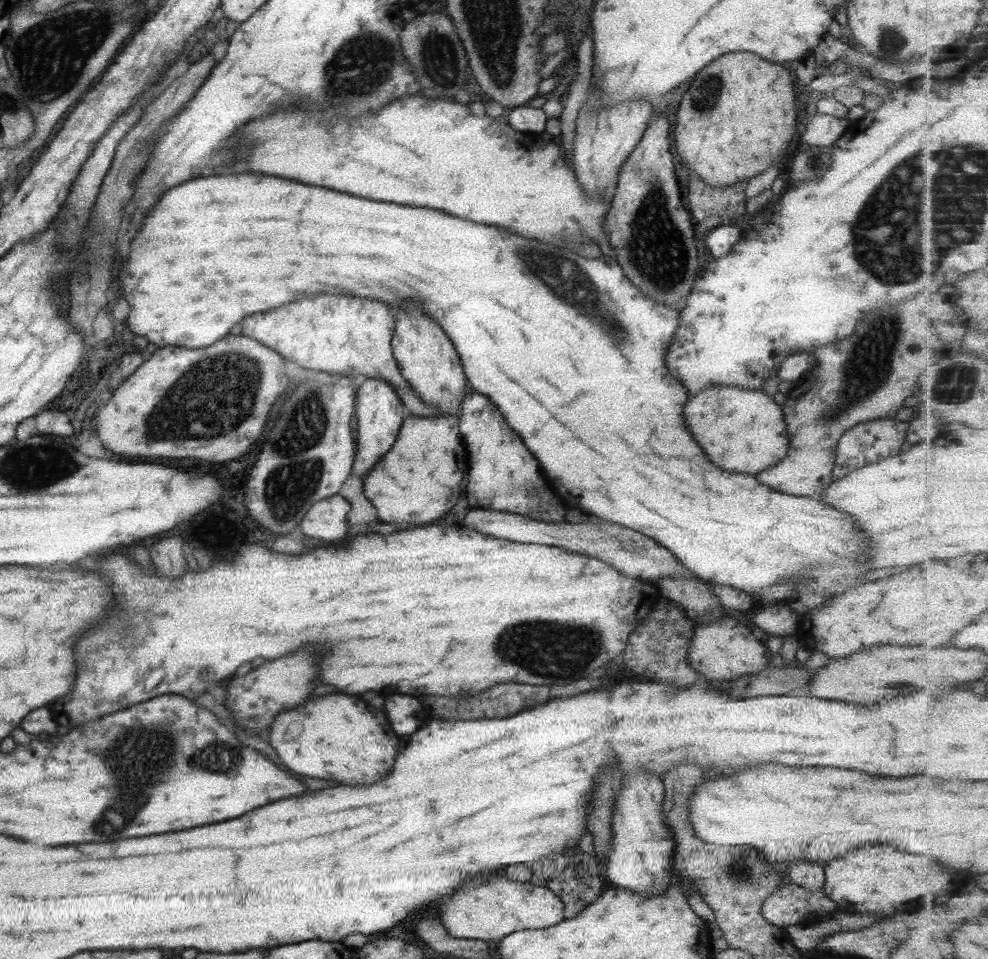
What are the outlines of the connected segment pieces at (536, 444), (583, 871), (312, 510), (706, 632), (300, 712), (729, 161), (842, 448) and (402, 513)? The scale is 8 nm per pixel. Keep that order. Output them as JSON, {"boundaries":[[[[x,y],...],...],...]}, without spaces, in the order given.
{"boundaries":[[[[231,174],[231,176],[209,176],[209,178],[195,178],[195,180],[189,180],[185,184],[179,184],[171,190],[167,190],[163,194],[163,198],[159,200],[159,204],[151,210],[151,214],[145,218],[145,224],[141,228],[141,232],[131,240],[131,248],[129,248],[129,256],[127,256],[127,262],[121,264],[121,270],[119,270],[119,284],[121,284],[121,294],[123,298],[127,300],[127,304],[131,306],[131,312],[127,316],[127,326],[129,330],[135,334],[135,336],[145,336],[149,342],[153,342],[155,346],[189,346],[189,350],[195,348],[203,348],[203,346],[211,346],[213,342],[217,342],[219,338],[223,338],[231,326],[235,326],[237,322],[243,320],[243,316],[249,316],[249,314],[255,314],[255,312],[263,312],[263,310],[269,310],[269,308],[277,308],[277,306],[283,306],[291,300],[297,300],[297,298],[309,298],[313,294],[349,294],[349,296],[359,296],[359,298],[375,298],[379,302],[388,306],[388,309],[393,314],[394,306],[398,303],[405,303],[405,300],[412,300],[420,306],[420,310],[427,314],[429,318],[432,318],[440,327],[447,339],[451,341],[457,356],[460,358],[462,364],[462,371],[466,376],[466,384],[471,392],[479,393],[486,396],[501,412],[501,416],[505,418],[505,422],[509,424],[509,428],[513,428],[523,441],[523,444],[527,447],[527,450],[533,456],[535,460],[539,462],[543,474],[547,476],[553,492],[563,500],[567,502],[567,508],[569,506],[577,506],[582,511],[586,511],[589,515],[598,516],[601,520],[607,522],[614,522],[615,524],[624,526],[628,529],[633,529],[639,534],[644,534],[646,537],[652,538],[657,541],[663,548],[666,548],[674,557],[680,562],[681,566],[687,573],[696,577],[697,579],[707,582],[708,584],[719,586],[731,586],[731,588],[737,588],[741,592],[746,592],[750,596],[761,596],[763,588],[771,586],[773,582],[781,580],[781,578],[787,578],[791,576],[793,572],[799,572],[803,570],[801,574],[801,582],[797,584],[795,592],[797,594],[803,594],[803,592],[827,592],[827,594],[839,594],[839,592],[845,592],[845,590],[851,590],[853,586],[857,586],[861,582],[861,574],[867,572],[867,570],[861,570],[857,566],[857,558],[861,558],[867,550],[867,542],[865,538],[861,538],[863,534],[859,532],[859,528],[855,526],[853,518],[847,518],[847,514],[843,512],[837,512],[833,510],[831,506],[825,506],[821,500],[817,498],[805,498],[797,495],[790,494],[777,494],[770,488],[765,488],[761,482],[757,482],[757,477],[747,476],[747,474],[727,474],[725,470],[717,470],[703,454],[701,458],[701,448],[697,446],[697,442],[691,438],[689,430],[685,428],[683,430],[683,420],[681,420],[681,406],[685,402],[685,390],[667,374],[667,369],[664,367],[664,354],[673,338],[673,333],[676,331],[678,323],[678,311],[677,309],[663,305],[661,302],[653,302],[650,298],[647,298],[640,290],[637,290],[636,286],[629,282],[629,279],[623,274],[623,271],[617,266],[613,258],[607,256],[607,262],[603,260],[597,260],[597,258],[581,258],[577,254],[569,254],[567,250],[563,248],[555,248],[555,246],[547,246],[545,242],[537,242],[537,240],[531,240],[531,238],[521,238],[517,234],[511,234],[507,230],[501,230],[501,228],[495,228],[495,226],[483,226],[483,224],[475,224],[475,222],[467,222],[467,220],[461,220],[461,218],[453,218],[449,214],[443,214],[443,212],[437,212],[437,210],[427,210],[427,208],[409,208],[409,206],[397,206],[397,204],[385,204],[385,202],[373,202],[373,200],[365,200],[365,198],[353,198],[349,194],[341,194],[341,192],[333,192],[333,190],[325,190],[325,188],[317,188],[317,186],[305,186],[305,184],[299,184],[299,182],[293,182],[293,180],[285,180],[285,178],[275,178],[275,176],[257,176],[257,174]]],[[[578,848],[570,849],[565,853],[568,856],[568,865],[558,875],[547,878],[547,888],[561,899],[564,904],[563,916],[565,919],[575,918],[586,906],[593,904],[601,893],[603,882],[597,877],[597,860],[592,853],[583,853]]],[[[334,494],[310,506],[298,529],[305,534],[307,540],[319,542],[337,542],[345,538],[347,532],[347,515],[349,503],[341,496]]],[[[722,616],[717,622],[695,625],[686,659],[693,670],[710,683],[733,681],[744,674],[757,674],[769,663],[764,644],[737,618]]],[[[329,694],[317,700],[309,700],[295,710],[277,714],[271,724],[269,742],[281,762],[295,774],[359,786],[385,778],[393,766],[399,747],[399,735],[388,724],[381,710],[373,706],[368,709],[367,704],[357,704],[347,696]]],[[[723,54],[703,66],[679,100],[673,136],[676,152],[709,186],[731,186],[779,162],[795,130],[793,78],[755,54]]],[[[895,417],[863,421],[848,428],[839,437],[834,450],[832,480],[843,478],[857,468],[863,468],[863,466],[871,464],[873,460],[883,460],[889,456],[897,456],[906,447],[907,429],[908,421],[898,421]]],[[[409,414],[401,423],[391,450],[364,476],[362,493],[373,505],[381,523],[393,524],[401,530],[425,526],[447,514],[457,504],[461,494],[459,484],[467,469],[468,456],[459,434],[457,416],[421,417]]]]}

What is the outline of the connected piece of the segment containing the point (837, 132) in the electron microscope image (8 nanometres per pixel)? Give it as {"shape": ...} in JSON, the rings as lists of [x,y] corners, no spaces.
{"shape":[[[817,113],[807,119],[801,140],[811,146],[830,147],[845,132],[848,125],[846,117],[835,118]]]}

